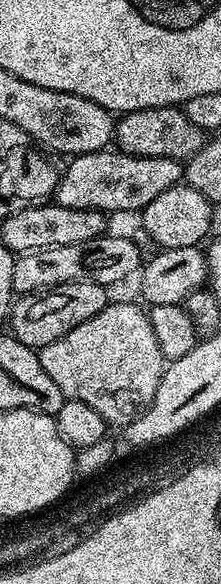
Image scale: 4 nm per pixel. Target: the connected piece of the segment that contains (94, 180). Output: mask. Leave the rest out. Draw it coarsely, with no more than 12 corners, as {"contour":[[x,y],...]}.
{"contour":[[81,153],[54,194],[62,207],[143,211],[181,184],[172,157]]}

